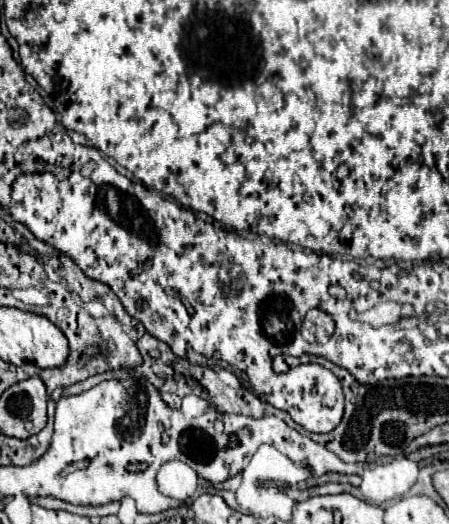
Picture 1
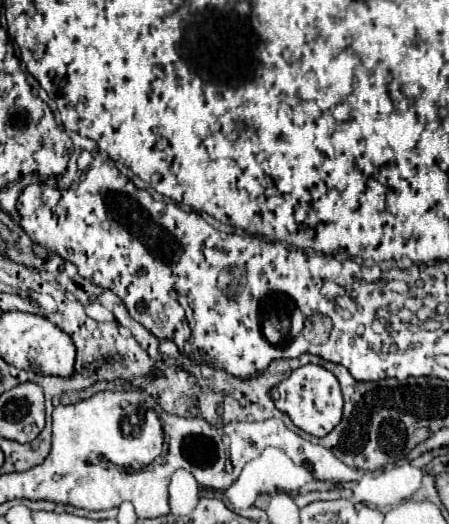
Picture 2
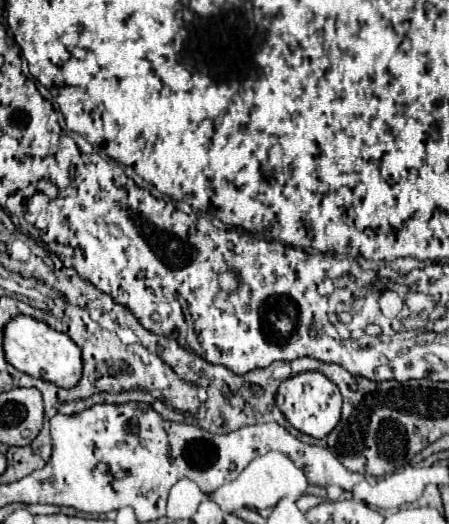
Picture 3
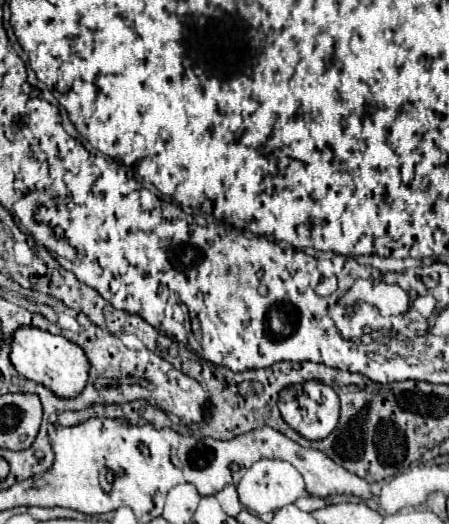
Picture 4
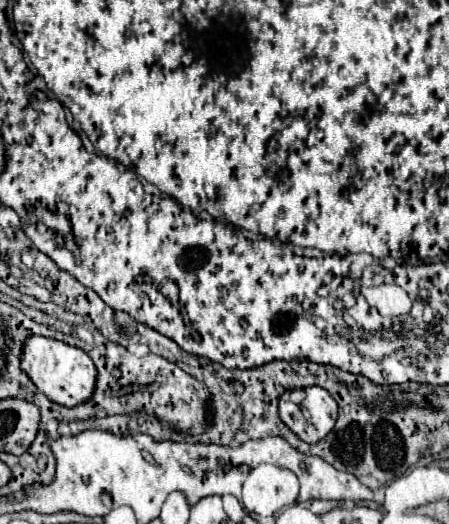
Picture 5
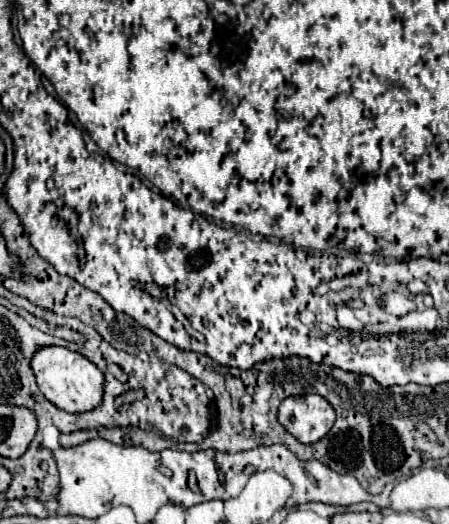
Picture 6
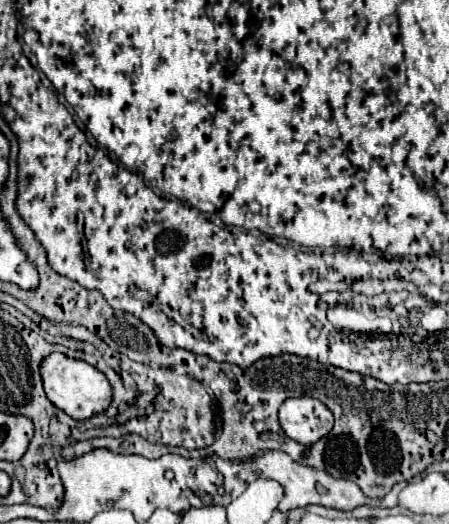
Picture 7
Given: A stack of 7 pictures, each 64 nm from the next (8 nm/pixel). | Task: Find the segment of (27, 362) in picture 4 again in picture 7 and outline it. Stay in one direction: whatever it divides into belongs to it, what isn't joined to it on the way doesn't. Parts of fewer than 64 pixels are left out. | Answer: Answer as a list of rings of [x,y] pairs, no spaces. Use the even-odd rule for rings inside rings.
[[[52,352],[40,362],[40,376],[48,400],[76,420],[84,420],[88,416],[104,412],[104,408],[108,408],[112,400],[112,388],[100,370],[96,370],[92,364],[84,360],[68,358],[62,352]]]

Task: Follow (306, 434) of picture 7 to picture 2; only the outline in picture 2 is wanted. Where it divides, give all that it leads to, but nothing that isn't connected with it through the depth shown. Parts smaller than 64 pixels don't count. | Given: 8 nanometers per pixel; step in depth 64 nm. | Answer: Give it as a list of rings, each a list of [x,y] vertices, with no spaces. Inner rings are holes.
[[[306,364],[300,366],[296,370],[290,372],[288,378],[284,378],[280,384],[274,386],[274,390],[278,390],[278,398],[272,402],[276,404],[276,408],[284,414],[290,416],[290,420],[294,422],[294,426],[298,426],[300,430],[312,434],[312,436],[326,436],[342,418],[342,392],[340,392],[340,384],[336,380],[336,376],[326,370],[324,366],[316,366],[316,364]]]

